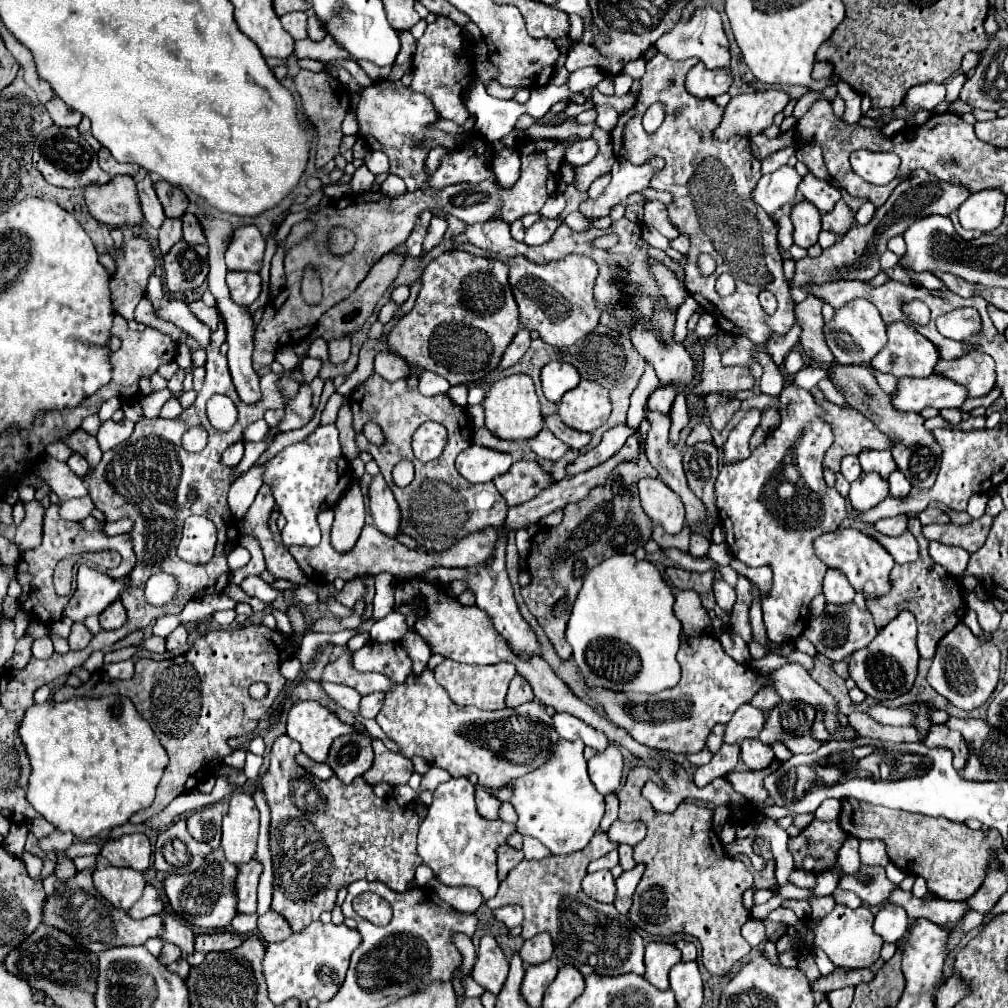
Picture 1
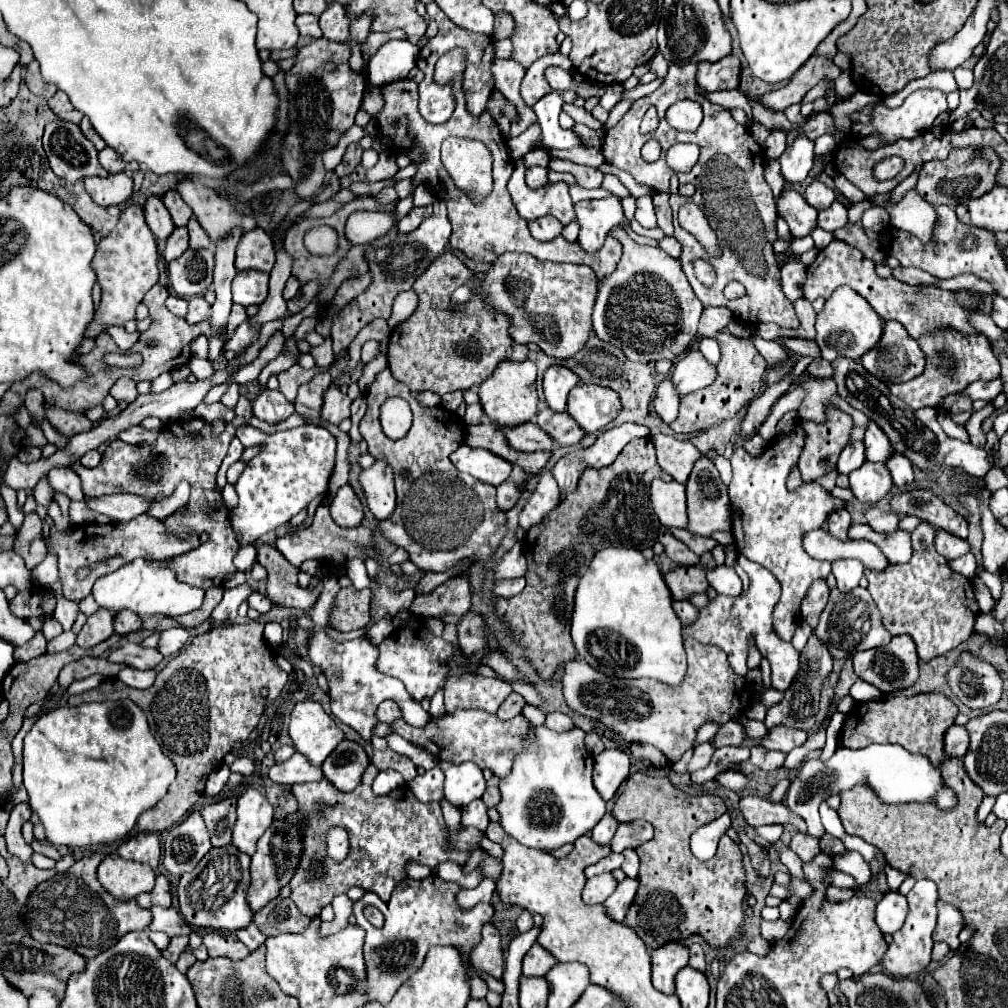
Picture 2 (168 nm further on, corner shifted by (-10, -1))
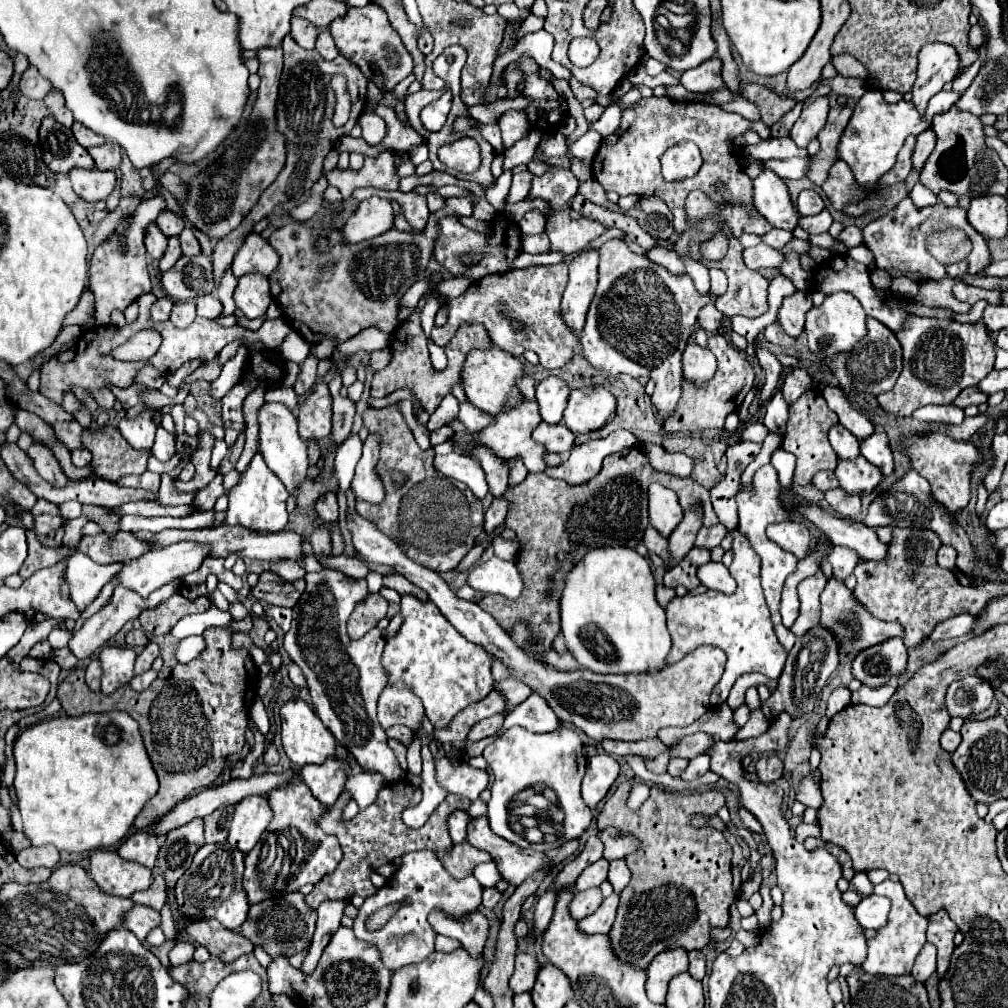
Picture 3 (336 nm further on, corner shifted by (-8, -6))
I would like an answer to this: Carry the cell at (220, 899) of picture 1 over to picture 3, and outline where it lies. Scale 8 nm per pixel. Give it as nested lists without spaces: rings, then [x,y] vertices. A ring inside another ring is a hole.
[[[203,844],[195,856],[191,866],[185,870],[185,874],[177,880],[175,896],[179,910],[187,918],[217,918],[223,926],[229,926],[231,930],[239,928],[249,912],[249,902],[245,898],[245,890],[241,886],[243,878],[243,852],[225,844]]]

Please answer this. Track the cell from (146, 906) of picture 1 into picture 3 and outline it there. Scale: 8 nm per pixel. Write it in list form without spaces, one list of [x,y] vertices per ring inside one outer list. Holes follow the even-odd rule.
[[[157,876],[147,890],[135,892],[135,894],[131,896],[131,900],[133,900],[135,904],[151,906],[153,910],[161,910],[161,906],[165,904],[165,898],[167,898],[167,894],[165,894],[165,878],[163,878],[163,876]]]

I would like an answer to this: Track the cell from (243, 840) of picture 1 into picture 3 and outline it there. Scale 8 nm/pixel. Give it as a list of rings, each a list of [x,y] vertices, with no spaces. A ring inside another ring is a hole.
[[[265,796],[243,798],[243,802],[235,806],[227,842],[239,848],[243,854],[247,854],[257,844],[261,834],[267,830],[267,824],[271,822],[271,818],[273,818],[273,812]]]

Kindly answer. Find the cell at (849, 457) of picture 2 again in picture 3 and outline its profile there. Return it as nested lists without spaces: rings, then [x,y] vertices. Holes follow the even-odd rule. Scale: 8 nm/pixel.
[[[835,424],[829,428],[829,442],[831,442],[831,448],[837,452],[837,456],[843,456],[847,460],[853,460],[859,456],[857,438],[841,424]]]

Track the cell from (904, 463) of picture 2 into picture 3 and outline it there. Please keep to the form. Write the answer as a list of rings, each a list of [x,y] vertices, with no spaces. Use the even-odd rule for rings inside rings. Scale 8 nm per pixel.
[[[875,430],[865,440],[859,440],[859,452],[871,464],[875,464],[883,474],[891,474],[893,472],[893,456],[891,456],[885,432]]]

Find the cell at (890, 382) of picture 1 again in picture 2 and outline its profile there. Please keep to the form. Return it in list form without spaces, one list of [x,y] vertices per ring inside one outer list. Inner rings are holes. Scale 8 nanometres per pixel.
[[[949,333],[949,337],[921,337],[921,349],[929,357],[929,365],[925,373],[907,383],[893,383],[891,393],[903,399],[913,409],[919,407],[939,407],[941,397],[961,391],[975,381],[993,381],[999,379],[1001,365],[991,351],[991,345],[985,335],[977,337],[957,337],[957,333]]]

